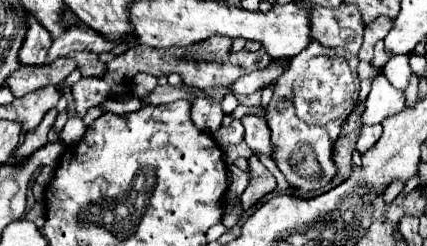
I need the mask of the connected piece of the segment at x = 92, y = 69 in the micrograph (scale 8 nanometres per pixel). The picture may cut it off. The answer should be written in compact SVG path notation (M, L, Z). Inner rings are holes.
M83 50L83 52L69 54L69 58L73 58L77 62L83 76L97 76L99 78L99 76L103 76L107 72L107 64L103 64L95 52Z

